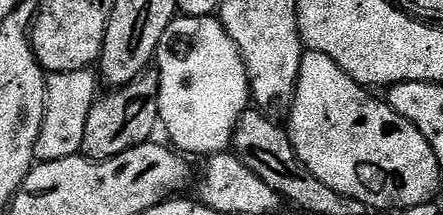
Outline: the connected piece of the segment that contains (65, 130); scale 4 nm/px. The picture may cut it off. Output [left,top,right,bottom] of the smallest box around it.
[35,71,99,162]

